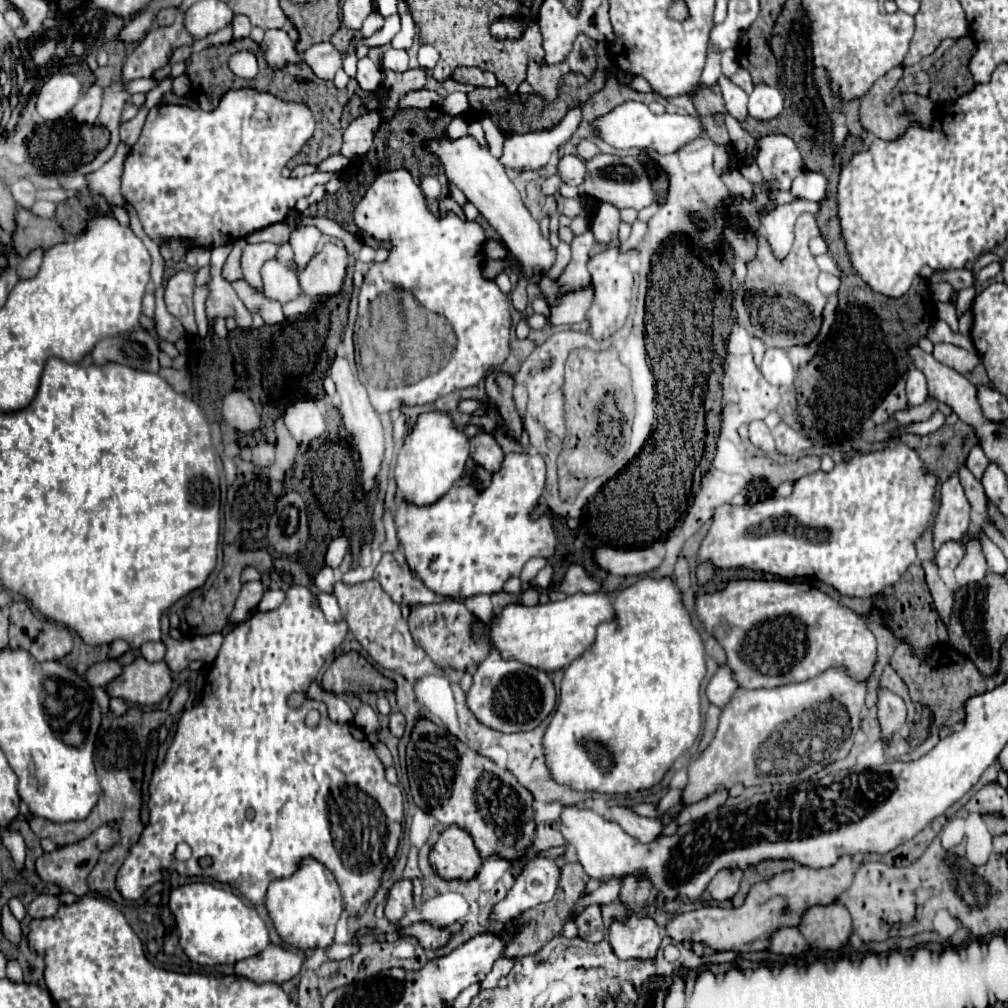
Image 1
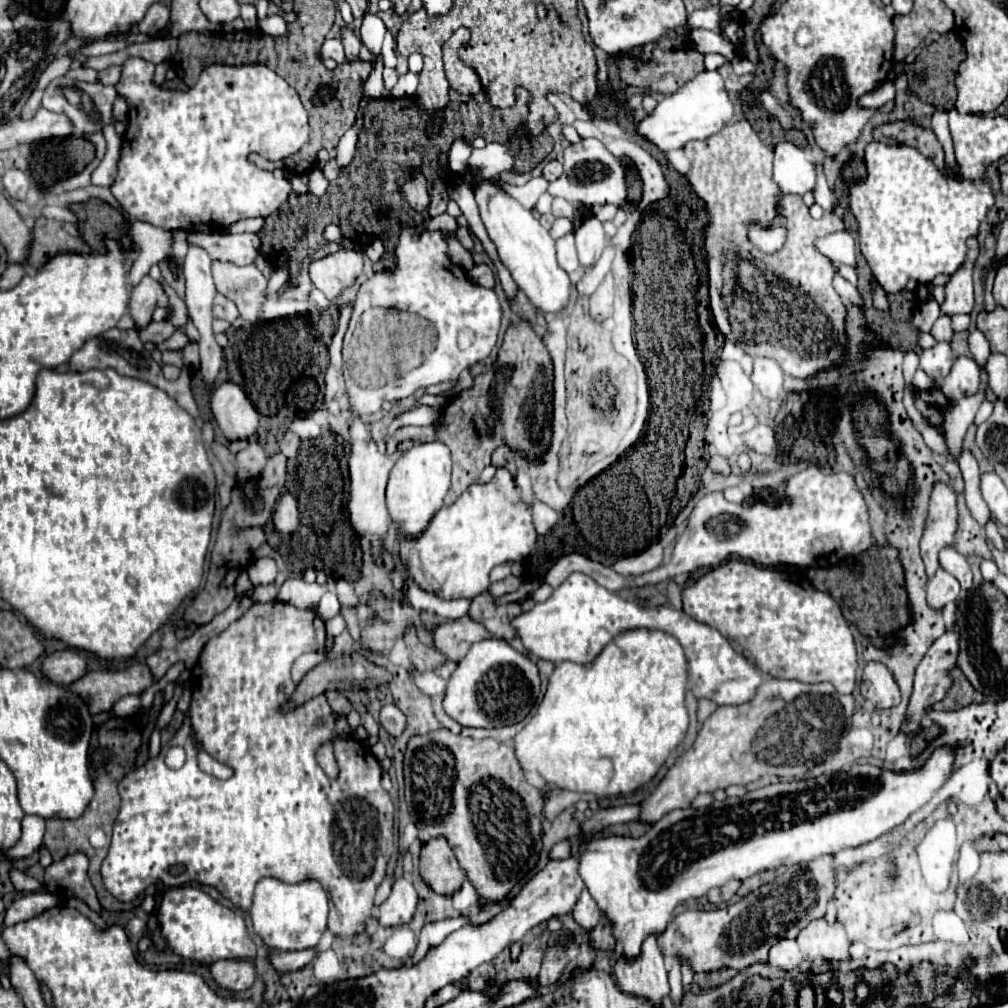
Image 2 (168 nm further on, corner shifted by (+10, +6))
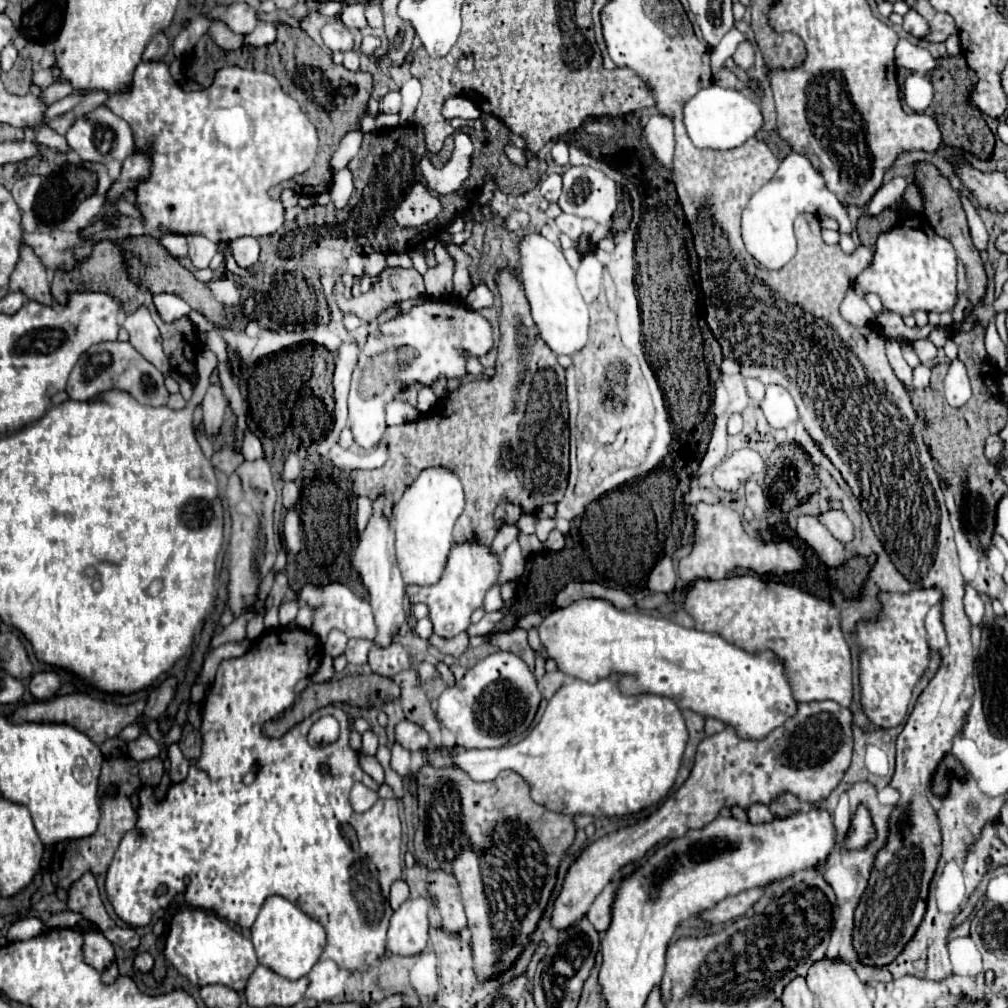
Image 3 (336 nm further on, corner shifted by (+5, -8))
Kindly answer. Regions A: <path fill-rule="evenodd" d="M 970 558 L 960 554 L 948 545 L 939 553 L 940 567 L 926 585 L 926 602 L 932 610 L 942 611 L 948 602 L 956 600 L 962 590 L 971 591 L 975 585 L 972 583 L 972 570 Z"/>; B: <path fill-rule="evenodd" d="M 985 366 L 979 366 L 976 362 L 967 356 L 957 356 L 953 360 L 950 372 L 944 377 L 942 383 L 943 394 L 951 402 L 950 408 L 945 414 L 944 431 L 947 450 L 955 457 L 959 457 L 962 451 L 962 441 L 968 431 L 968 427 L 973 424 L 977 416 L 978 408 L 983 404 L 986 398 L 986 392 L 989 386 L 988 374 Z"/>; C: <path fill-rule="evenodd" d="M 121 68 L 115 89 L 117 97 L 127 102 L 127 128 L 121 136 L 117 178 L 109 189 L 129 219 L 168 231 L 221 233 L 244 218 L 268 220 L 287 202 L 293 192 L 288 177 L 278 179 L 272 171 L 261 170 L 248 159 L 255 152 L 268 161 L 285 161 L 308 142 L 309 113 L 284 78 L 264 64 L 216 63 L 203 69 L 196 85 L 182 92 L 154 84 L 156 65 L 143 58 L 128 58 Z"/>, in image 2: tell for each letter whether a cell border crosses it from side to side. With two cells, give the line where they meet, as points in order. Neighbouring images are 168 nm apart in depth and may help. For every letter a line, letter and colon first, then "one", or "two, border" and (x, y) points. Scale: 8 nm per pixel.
A: two, border (941, 568), (950, 573), (957, 580), (961, 588)
B: two, border (979, 366), (980, 383), (977, 390), (950, 401)
C: one

